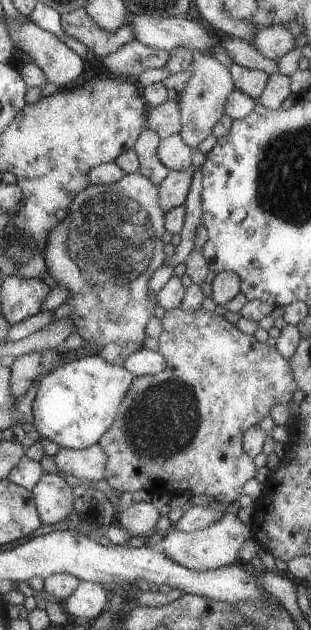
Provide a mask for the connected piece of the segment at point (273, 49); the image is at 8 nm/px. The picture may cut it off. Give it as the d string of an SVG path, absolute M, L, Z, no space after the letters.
M283 24L265 26L255 31L247 41L260 55L275 60L294 48L294 37Z

